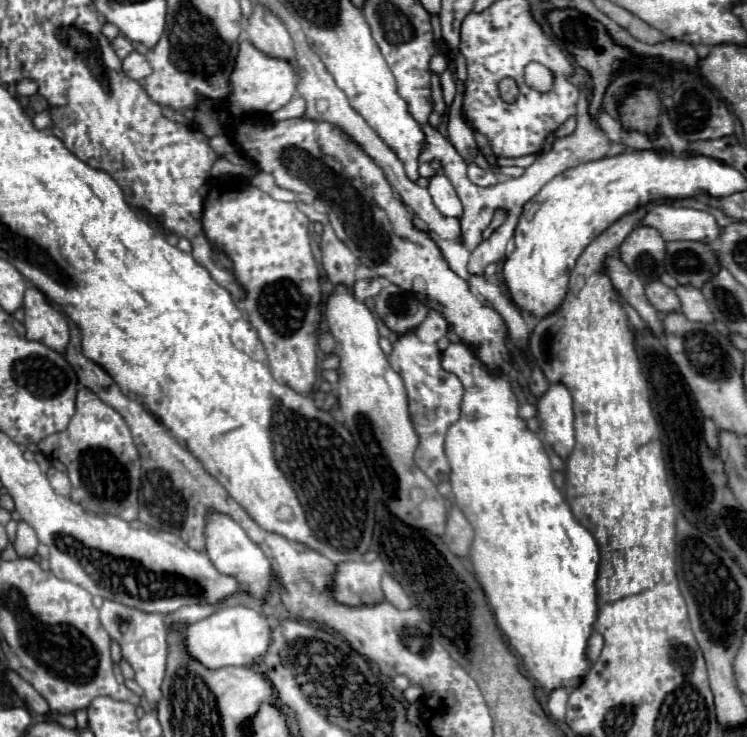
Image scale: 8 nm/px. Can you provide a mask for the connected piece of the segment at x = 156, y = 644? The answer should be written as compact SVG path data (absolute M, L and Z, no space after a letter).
M104 600L100 606L100 624L110 634L110 638L120 644L124 660L134 668L134 680L144 690L148 704L156 708L160 700L160 686L164 680L168 654L168 632L164 616L156 616L156 612L140 612L138 608L128 608L124 604L116 604L114 600Z

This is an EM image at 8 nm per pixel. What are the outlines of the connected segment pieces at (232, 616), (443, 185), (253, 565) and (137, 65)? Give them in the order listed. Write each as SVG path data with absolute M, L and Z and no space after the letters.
M234 606L234 608L220 608L212 616L194 622L186 628L186 650L190 656L200 660L206 668L222 668L222 666L250 666L254 660L262 658L272 642L272 624L260 612Z
M434 174L428 182L428 192L436 204L436 208L444 214L444 216L454 216L460 218L462 216L462 204L456 196L456 190L452 188L450 180L444 174Z
M208 514L206 550L218 572L224 572L226 576L236 576L236 580L240 580L240 590L244 590L254 598L262 598L268 592L272 580L272 566L268 564L264 552L246 536L246 532L230 516Z
M132 52L130 56L126 56L122 60L122 70L132 80L142 80L142 78L152 74L152 68L150 68L148 60L142 54L138 54L138 52Z

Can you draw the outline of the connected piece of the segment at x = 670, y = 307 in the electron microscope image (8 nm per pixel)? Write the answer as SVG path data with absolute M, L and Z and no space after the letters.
M660 280L656 282L650 282L646 286L646 296L650 300L650 304L662 312L662 314L668 314L668 312L678 312L680 310L680 298L676 296L676 292L668 286L664 286Z

